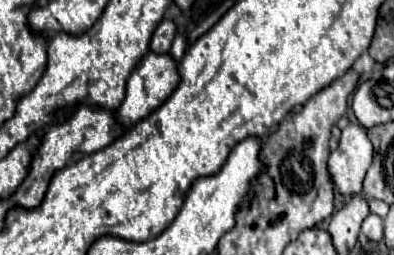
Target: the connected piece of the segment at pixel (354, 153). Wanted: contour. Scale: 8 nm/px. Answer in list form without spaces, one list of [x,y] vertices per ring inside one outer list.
[[[349,124],[341,132],[339,148],[331,152],[329,172],[335,180],[335,190],[341,194],[359,194],[365,172],[373,160],[373,144],[359,124]]]

